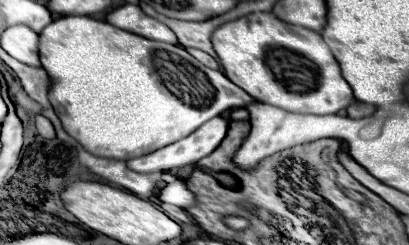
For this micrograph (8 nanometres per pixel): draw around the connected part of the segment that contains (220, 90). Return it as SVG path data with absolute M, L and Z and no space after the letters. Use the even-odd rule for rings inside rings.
M62 16L50 22L40 32L38 48L40 64L52 80L48 96L64 130L90 154L102 158L128 160L156 152L186 138L228 108L244 108L256 102L220 70L206 68L212 92L202 90L198 108L184 104L180 98L166 92L152 64L152 50L162 48L158 42L90 16Z

